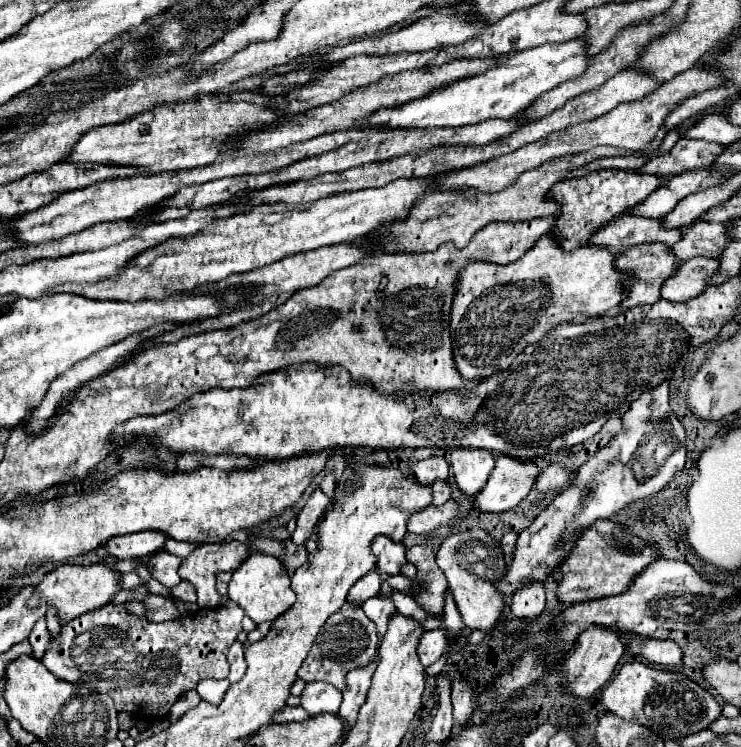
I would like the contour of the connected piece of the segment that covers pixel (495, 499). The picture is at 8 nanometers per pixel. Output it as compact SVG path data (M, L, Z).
M506 455L496 457L496 467L486 487L474 497L472 509L480 513L504 513L514 509L534 487L536 475L540 475L536 461L520 463Z

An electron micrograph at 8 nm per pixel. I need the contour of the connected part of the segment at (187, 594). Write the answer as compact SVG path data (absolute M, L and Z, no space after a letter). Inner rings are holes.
M180 581L176 587L170 589L170 597L178 599L178 601L196 603L196 591L194 591L194 587L190 583L184 583L184 581Z

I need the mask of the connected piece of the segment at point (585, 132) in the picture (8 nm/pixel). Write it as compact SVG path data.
M692 67L688 71L678 73L668 83L662 83L656 91L652 91L644 99L620 103L610 113L602 115L600 119L594 119L594 121L588 121L588 123L580 123L576 127L568 127L568 131L558 131L556 135L548 135L548 137L544 137L544 139L540 139L536 143L530 143L528 147L520 147L520 151L514 151L512 155L502 155L502 157L490 159L490 161L476 163L472 167L448 173L448 175L440 175L434 181L436 181L440 191L476 189L476 191L484 191L484 193L496 193L496 191L502 191L502 189L510 187L512 183L516 183L516 179L524 171L540 167L548 159L556 159L556 157L564 157L564 155L576 155L576 153L588 151L588 149L592 149L596 145L612 145L612 147L620 147L620 149L638 151L638 149L642 149L644 145L648 145L654 139L654 135L662 127L666 115L682 99L692 97L692 95L702 93L702 91L708 91L708 89L714 89L714 87L720 87L722 83L724 81L714 71Z

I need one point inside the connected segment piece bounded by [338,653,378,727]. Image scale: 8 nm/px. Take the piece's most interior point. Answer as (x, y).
(358, 680)

